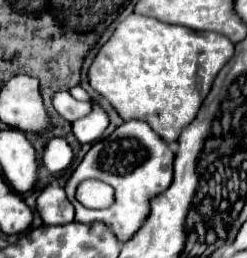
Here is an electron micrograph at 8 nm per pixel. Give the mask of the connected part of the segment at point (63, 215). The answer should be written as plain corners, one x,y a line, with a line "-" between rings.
50,184
38,198
38,212
44,224
64,226
74,220
74,206
66,198
64,188
58,184

